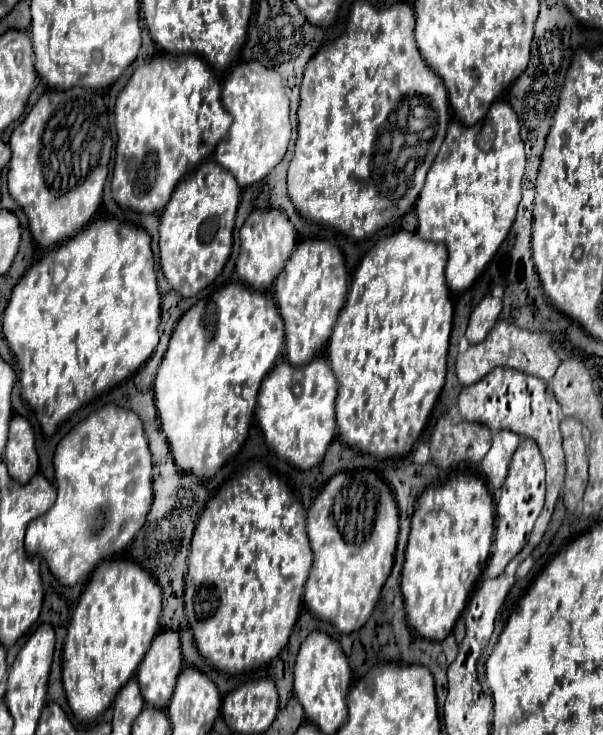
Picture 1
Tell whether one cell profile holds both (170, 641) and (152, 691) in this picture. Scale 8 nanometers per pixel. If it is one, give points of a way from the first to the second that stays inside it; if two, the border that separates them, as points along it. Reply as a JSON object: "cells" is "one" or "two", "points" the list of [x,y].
{"cells":"one","points":[[165,666]]}

